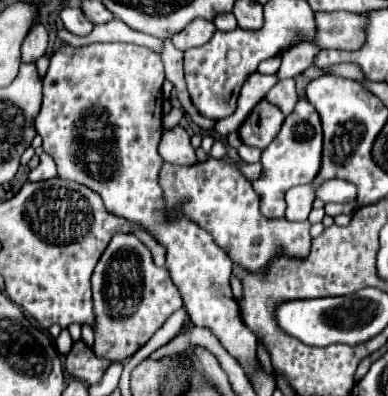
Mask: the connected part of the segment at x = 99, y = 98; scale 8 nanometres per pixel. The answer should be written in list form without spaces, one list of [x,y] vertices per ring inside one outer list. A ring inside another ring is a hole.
[[[96,43],[86,47],[62,45],[52,55],[48,73],[42,81],[44,101],[34,127],[44,141],[44,151],[52,155],[58,165],[58,177],[90,187],[102,197],[106,209],[112,215],[140,225],[166,247],[166,269],[180,291],[192,323],[210,329],[220,339],[222,347],[240,363],[246,377],[254,375],[258,371],[256,335],[242,323],[240,307],[230,289],[232,261],[228,253],[218,243],[214,243],[212,235],[204,231],[196,221],[188,219],[178,207],[172,215],[172,211],[166,207],[164,191],[158,183],[160,169],[164,165],[164,159],[158,153],[158,143],[162,137],[164,83],[164,67],[160,55],[148,47],[140,47],[134,43]]]

